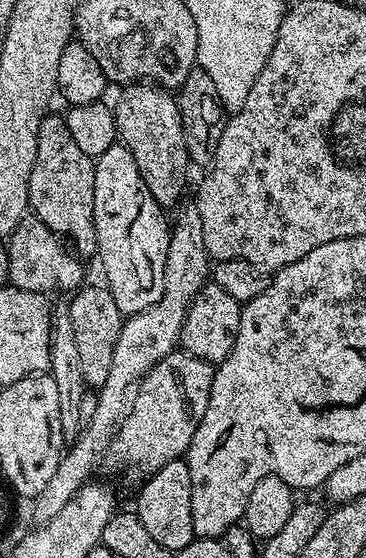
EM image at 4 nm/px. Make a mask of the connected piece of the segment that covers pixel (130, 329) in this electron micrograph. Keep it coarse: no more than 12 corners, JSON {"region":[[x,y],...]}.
{"region":[[175,227],[160,302],[125,317],[92,422],[33,501],[49,518],[91,479],[136,385],[179,347],[212,272]]}

